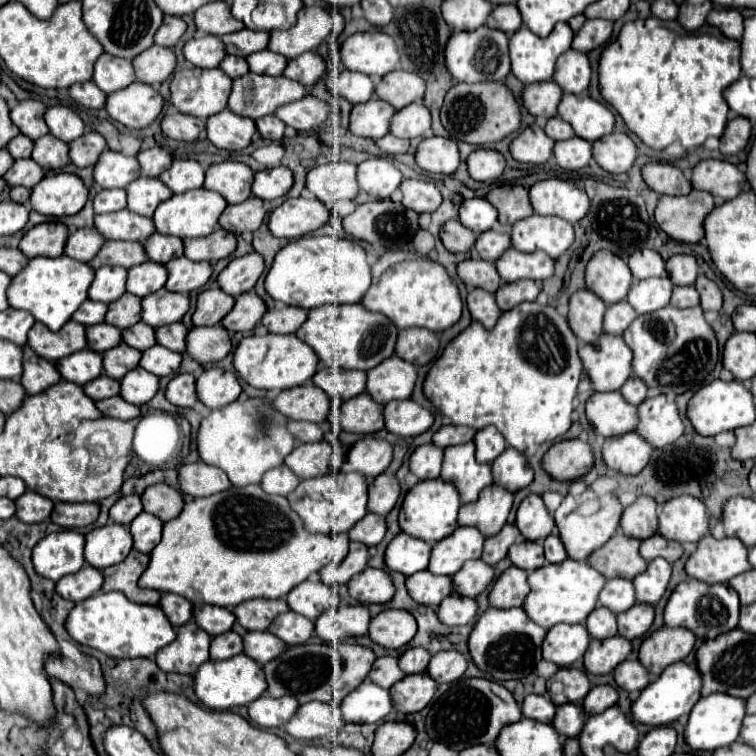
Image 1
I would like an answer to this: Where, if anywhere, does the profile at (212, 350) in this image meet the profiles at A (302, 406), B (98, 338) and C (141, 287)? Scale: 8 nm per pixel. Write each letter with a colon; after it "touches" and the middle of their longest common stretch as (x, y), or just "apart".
A: apart
B: apart
C: apart

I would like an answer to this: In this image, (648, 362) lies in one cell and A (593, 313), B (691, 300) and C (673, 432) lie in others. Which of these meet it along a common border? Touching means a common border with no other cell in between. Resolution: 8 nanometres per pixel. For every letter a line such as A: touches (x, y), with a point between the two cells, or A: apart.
A: apart
B: touches (684, 307)
C: touches (664, 394)

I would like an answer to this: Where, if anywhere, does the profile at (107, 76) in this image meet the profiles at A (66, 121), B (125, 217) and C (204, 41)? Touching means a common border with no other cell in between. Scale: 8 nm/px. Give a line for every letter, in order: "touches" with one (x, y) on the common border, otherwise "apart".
A: apart
B: apart
C: apart

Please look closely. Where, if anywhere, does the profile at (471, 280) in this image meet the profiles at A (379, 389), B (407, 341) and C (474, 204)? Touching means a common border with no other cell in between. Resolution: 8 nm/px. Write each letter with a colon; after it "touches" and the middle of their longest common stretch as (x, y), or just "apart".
A: apart
B: apart
C: apart

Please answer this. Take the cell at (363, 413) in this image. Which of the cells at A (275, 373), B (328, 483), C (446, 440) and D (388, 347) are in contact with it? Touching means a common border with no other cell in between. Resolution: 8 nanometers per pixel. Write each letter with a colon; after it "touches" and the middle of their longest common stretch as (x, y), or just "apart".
A: apart
B: apart
C: apart
D: apart

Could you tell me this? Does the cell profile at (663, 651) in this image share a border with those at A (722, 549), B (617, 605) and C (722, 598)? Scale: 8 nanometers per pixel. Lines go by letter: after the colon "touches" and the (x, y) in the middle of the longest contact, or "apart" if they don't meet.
A: apart
B: apart
C: touches (684, 628)

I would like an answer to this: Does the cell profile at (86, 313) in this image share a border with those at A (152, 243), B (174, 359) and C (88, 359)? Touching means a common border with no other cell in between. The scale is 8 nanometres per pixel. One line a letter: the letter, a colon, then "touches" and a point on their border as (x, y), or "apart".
A: apart
B: apart
C: apart

